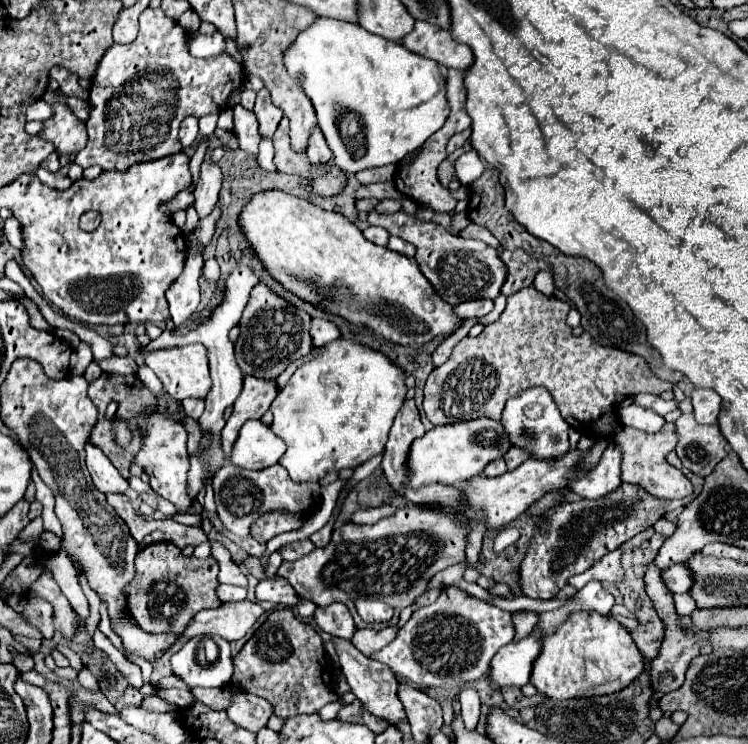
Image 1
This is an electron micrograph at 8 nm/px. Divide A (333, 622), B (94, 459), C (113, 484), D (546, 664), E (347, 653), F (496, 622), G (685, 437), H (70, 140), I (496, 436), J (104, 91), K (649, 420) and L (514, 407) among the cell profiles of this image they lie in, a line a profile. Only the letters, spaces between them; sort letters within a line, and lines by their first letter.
A
B C
D
E
F
G
H
I
J
K
L

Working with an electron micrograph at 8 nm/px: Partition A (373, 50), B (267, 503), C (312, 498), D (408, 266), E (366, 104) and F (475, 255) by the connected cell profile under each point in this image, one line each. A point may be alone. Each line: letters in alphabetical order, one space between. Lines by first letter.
A E
B C
D
F

